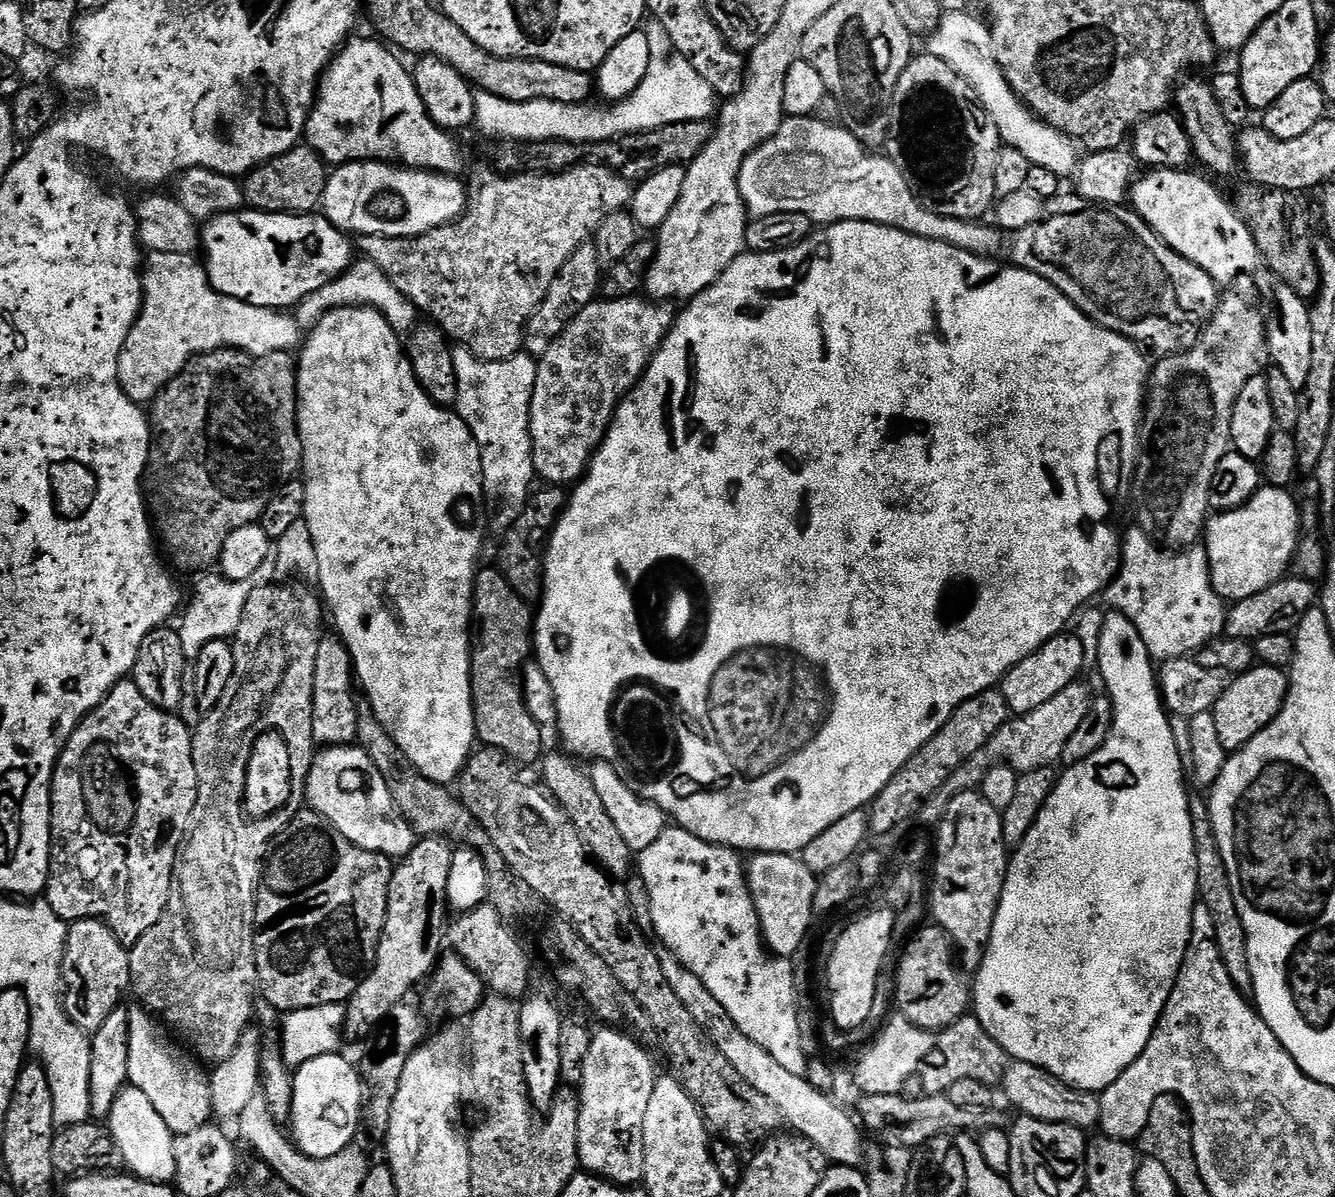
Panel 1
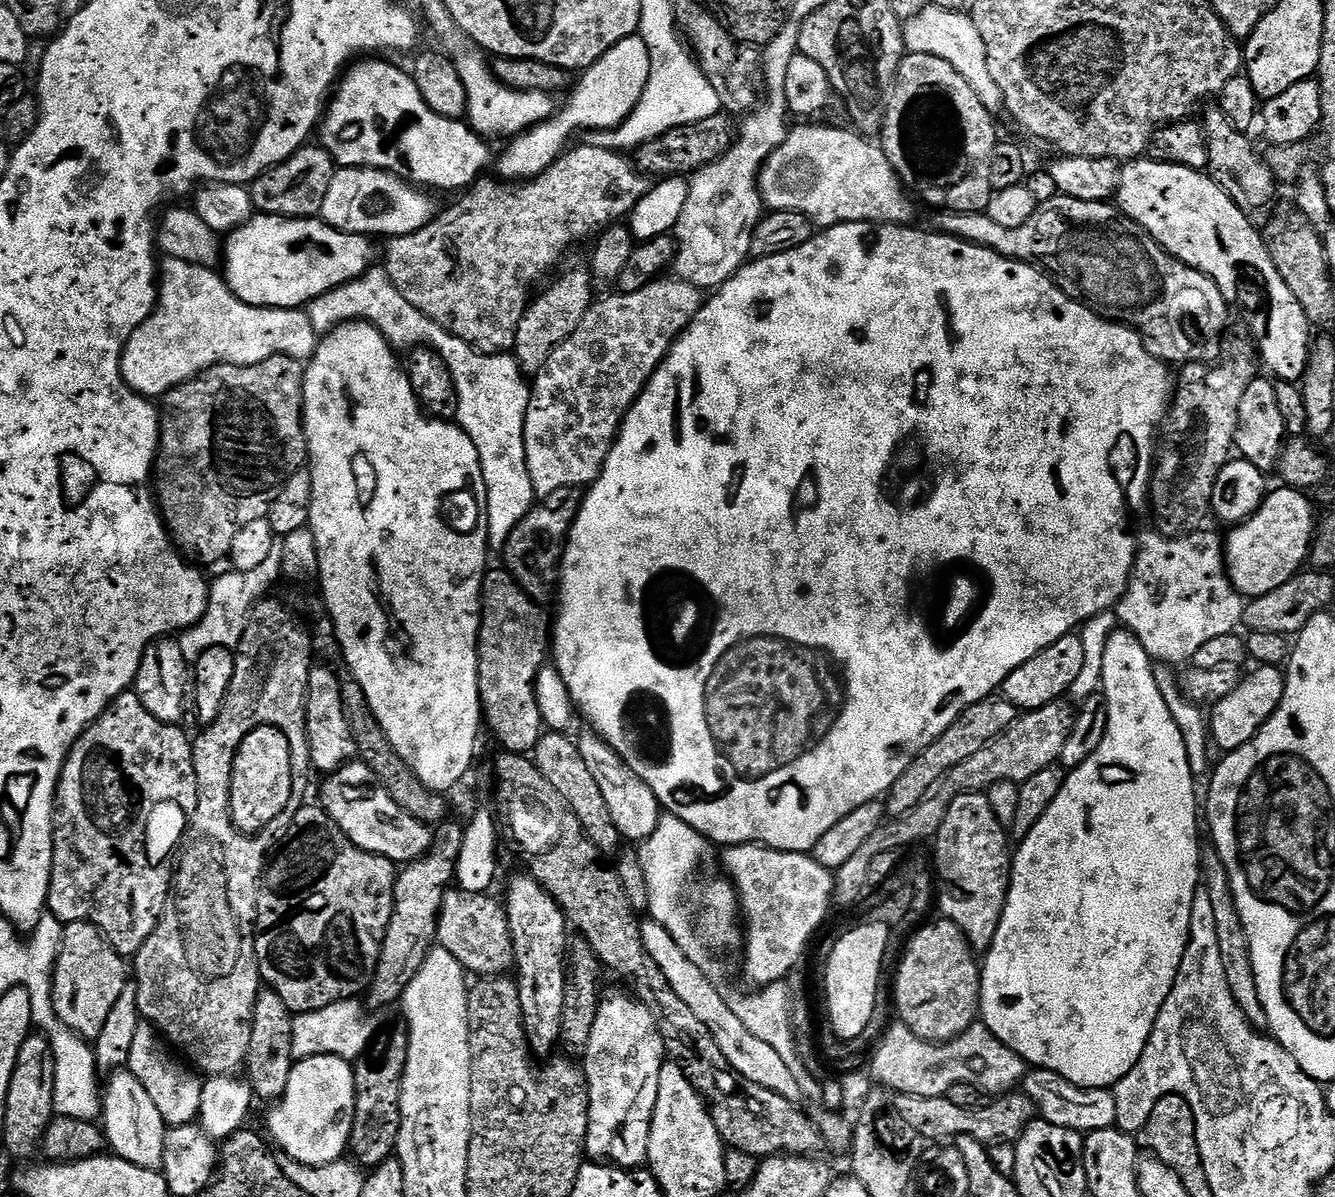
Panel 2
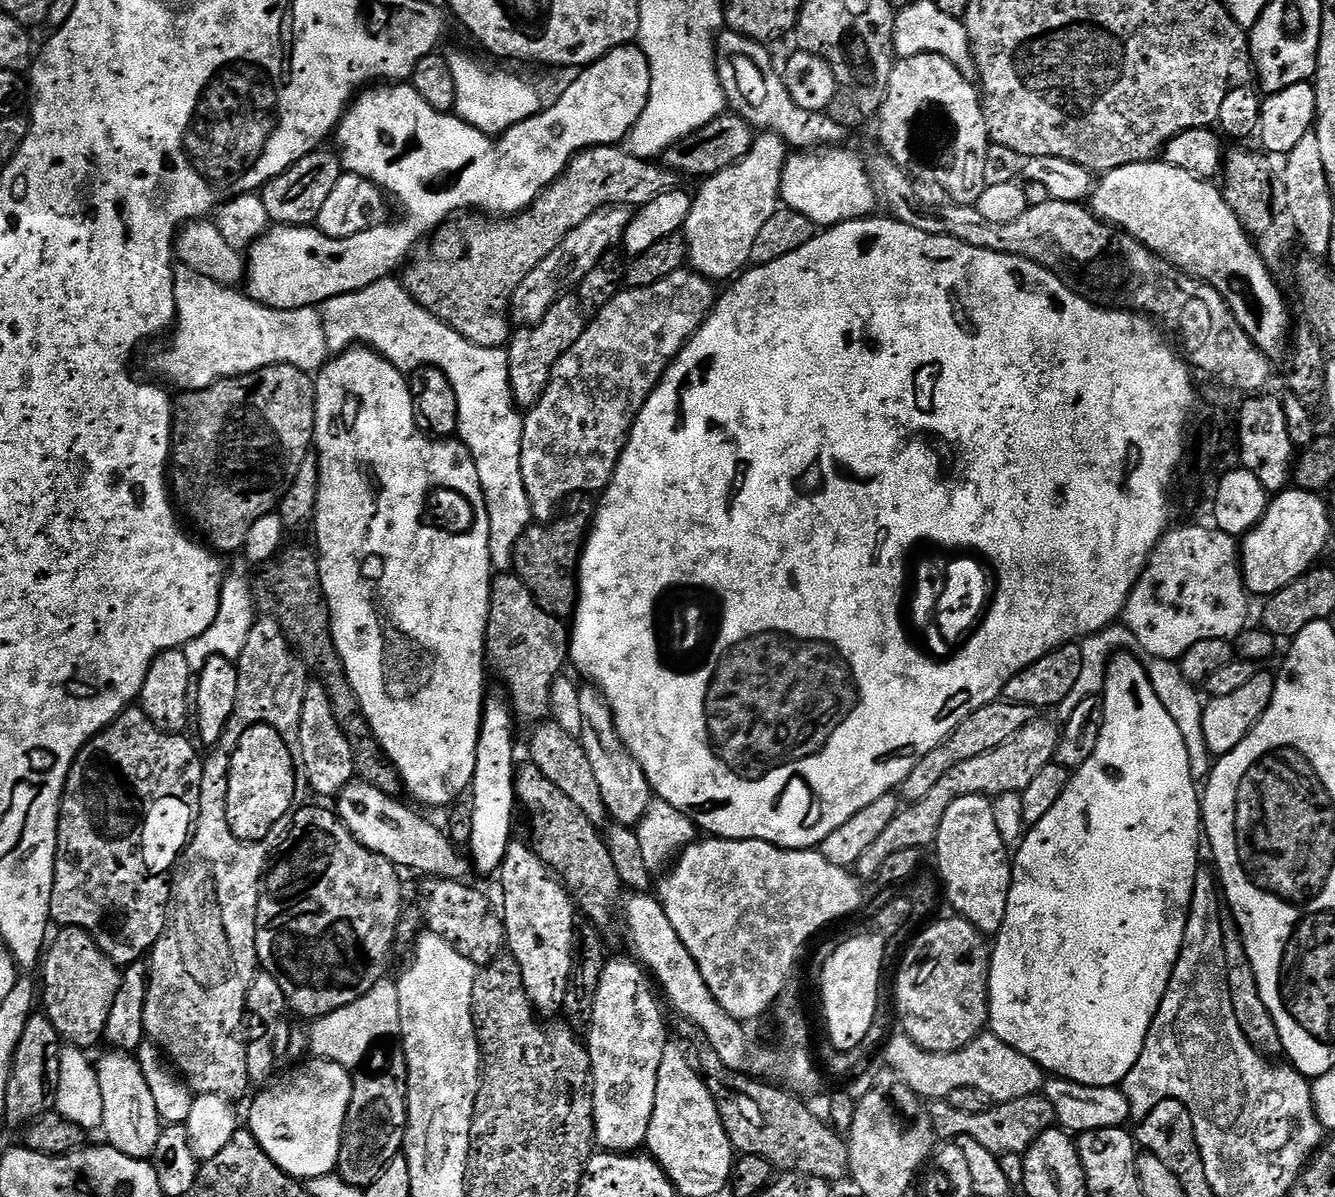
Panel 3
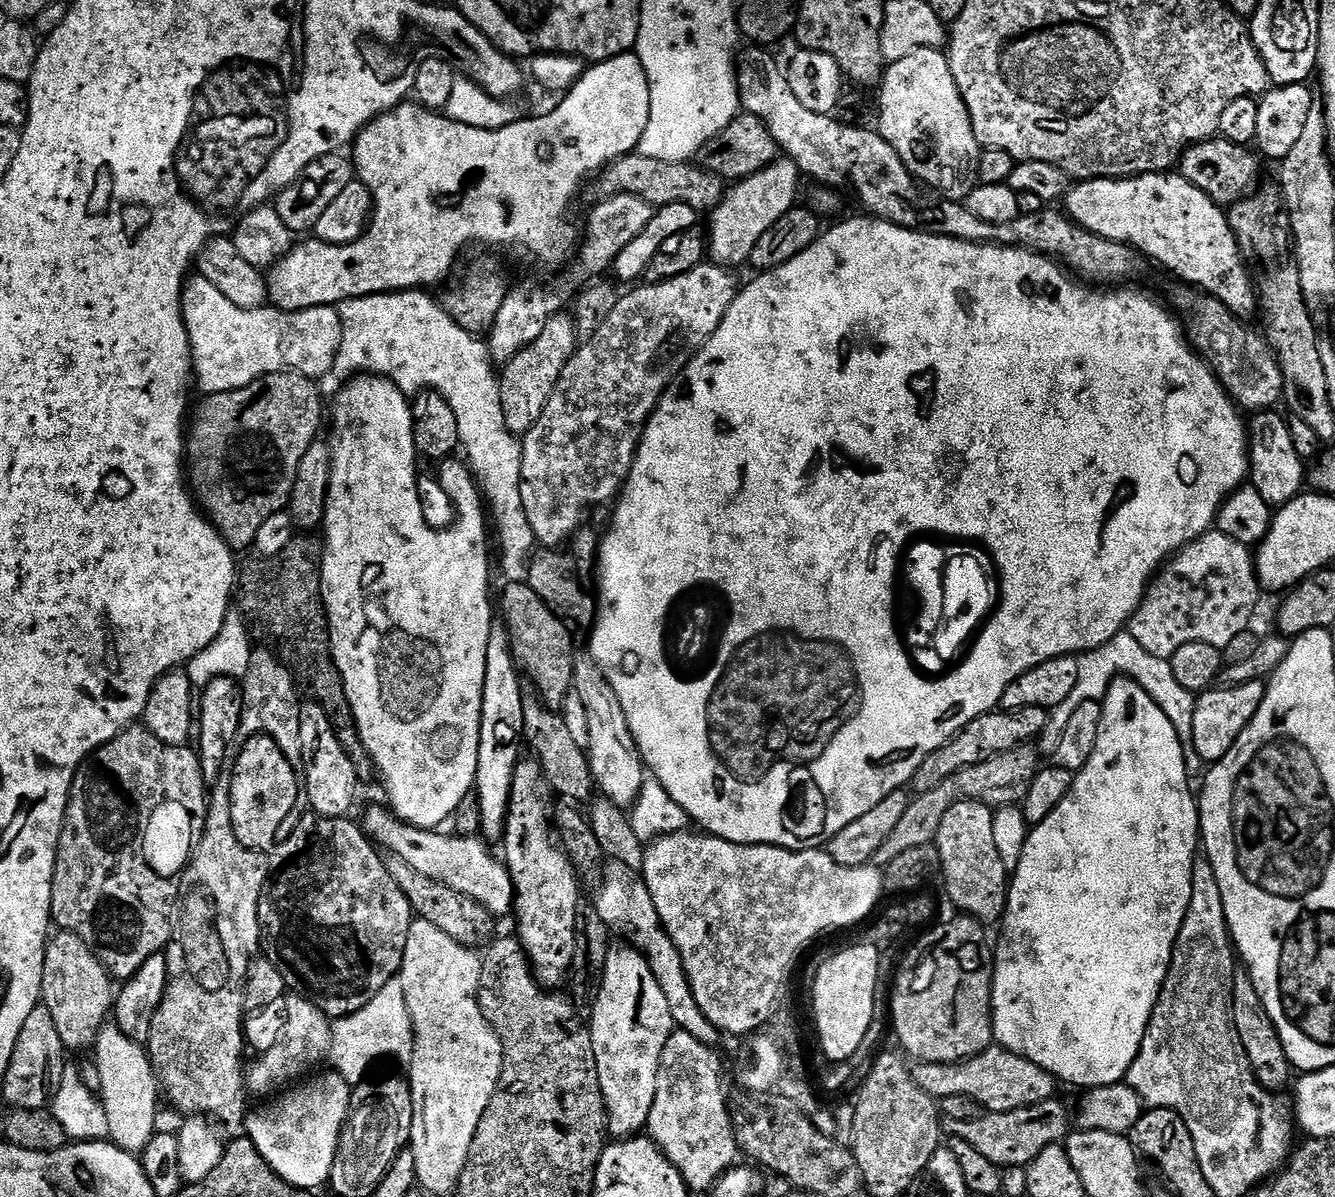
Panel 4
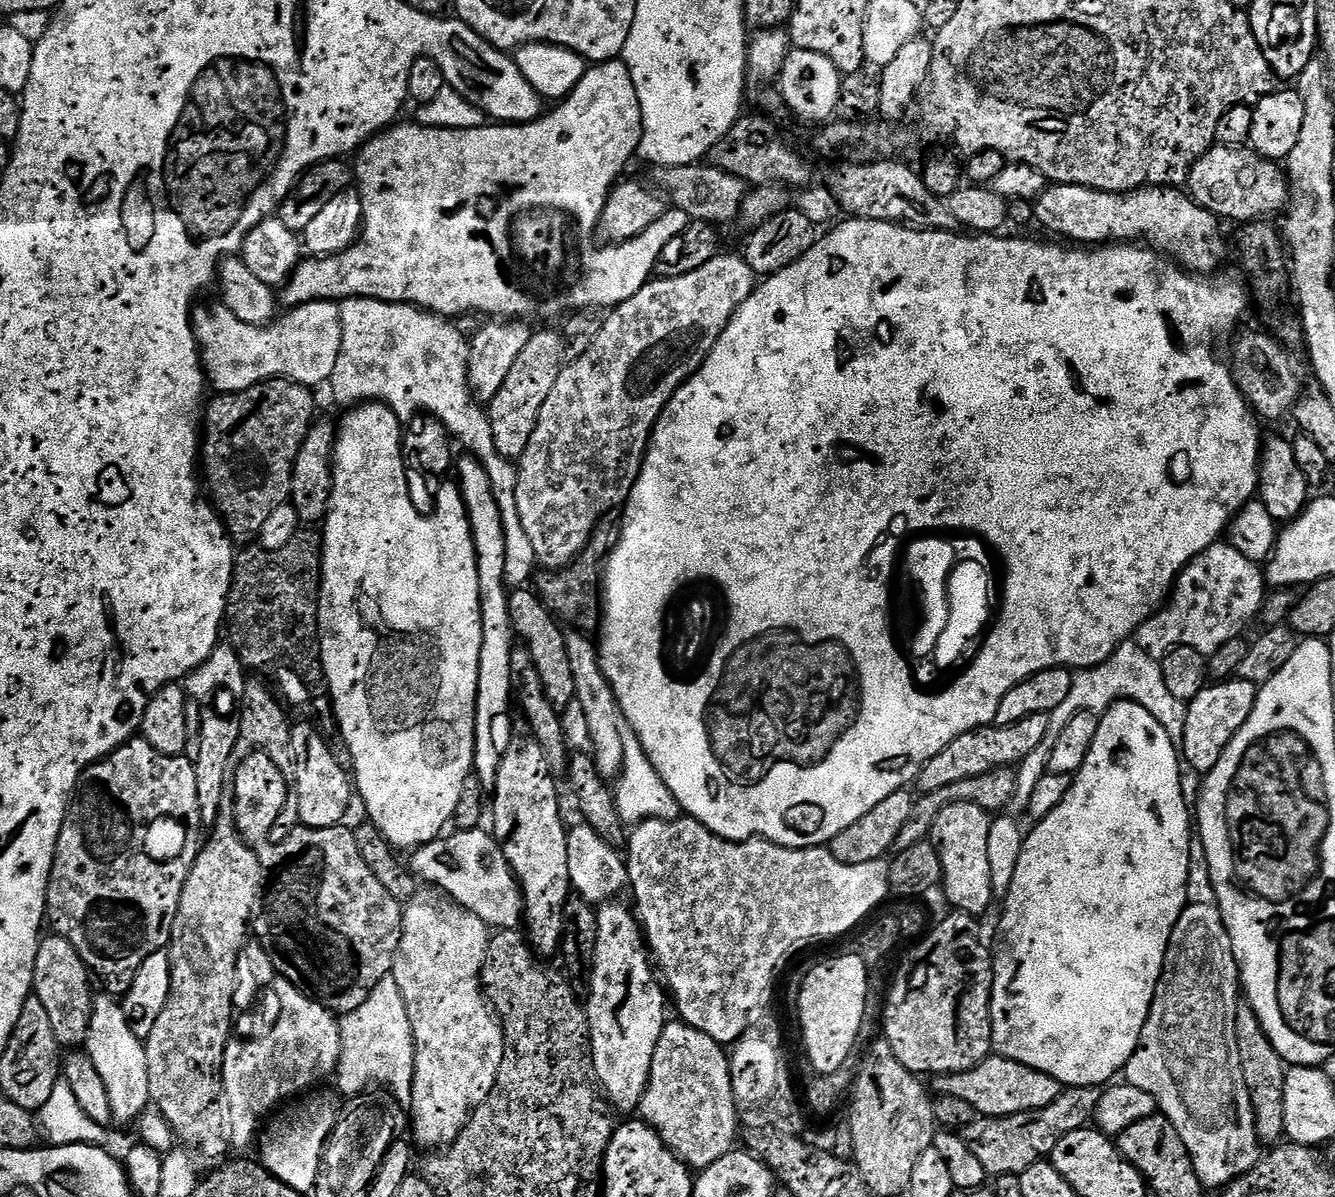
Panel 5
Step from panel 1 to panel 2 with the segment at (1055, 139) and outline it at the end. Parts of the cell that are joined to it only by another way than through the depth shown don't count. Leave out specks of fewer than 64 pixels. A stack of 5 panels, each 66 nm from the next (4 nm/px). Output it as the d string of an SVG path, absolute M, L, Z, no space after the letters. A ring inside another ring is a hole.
M933 6L917 12L914 18L903 21L904 47L909 53L921 52L934 58L942 58L970 82L970 90L978 94L978 98L989 110L1001 107L1000 91L990 78L990 66L986 62L986 42L982 42L982 34L978 34L978 26L974 26L971 15L967 11L951 12Z

